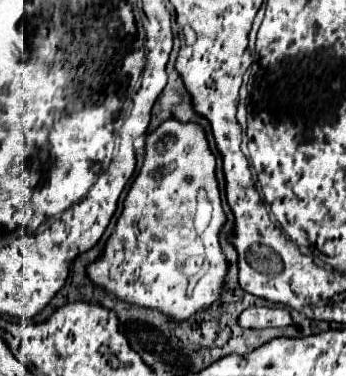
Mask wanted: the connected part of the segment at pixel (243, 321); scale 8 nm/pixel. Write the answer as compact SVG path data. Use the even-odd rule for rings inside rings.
M251 306L239 314L241 328L269 328L269 326L289 326L291 316L283 308L267 308L267 306Z

